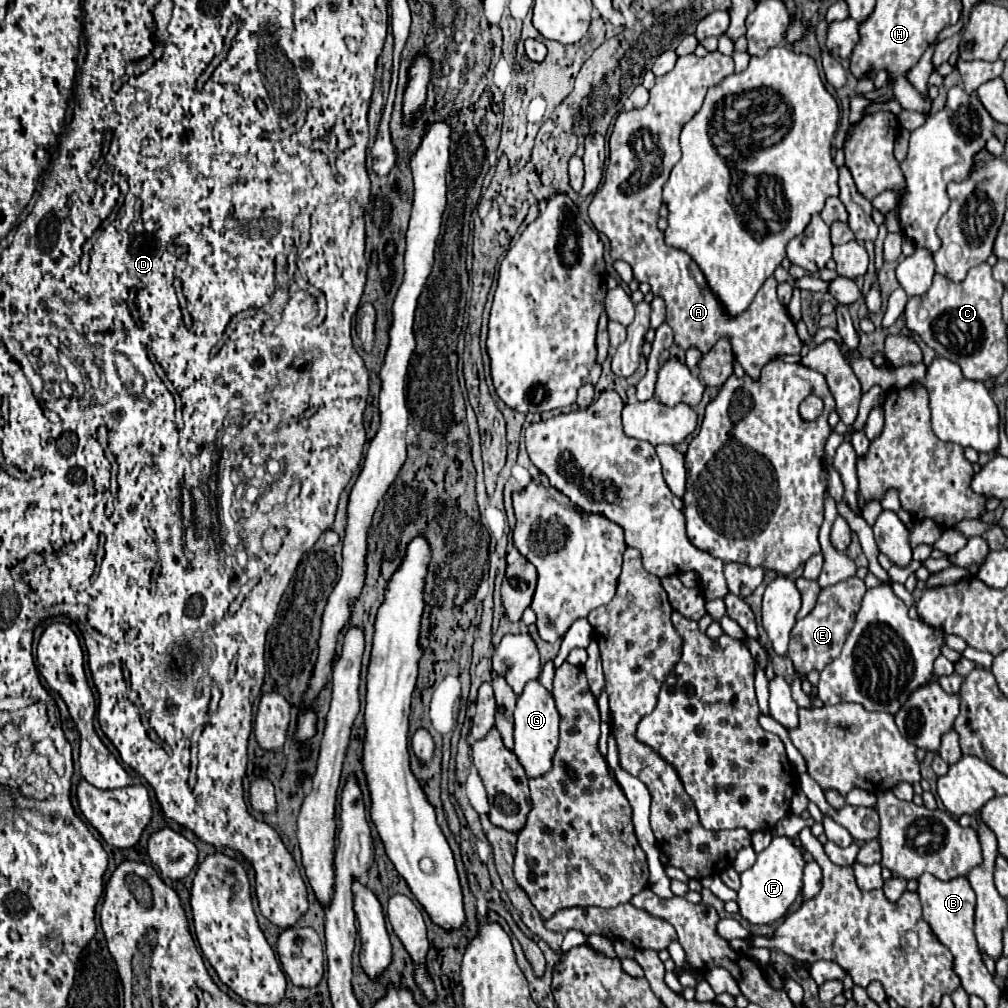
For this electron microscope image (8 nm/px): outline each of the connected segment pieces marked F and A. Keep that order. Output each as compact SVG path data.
M784 836L774 838L770 842L770 846L758 854L756 864L740 874L742 886L738 890L736 904L740 908L742 918L748 920L750 924L772 924L772 922L780 920L802 890L804 864L806 862L802 860L802 854L792 844L792 840L788 840Z
M710 52L706 58L698 58L696 54L680 56L674 70L664 74L662 78L656 78L654 88L650 90L650 100L644 108L640 110L624 110L618 114L614 122L614 130L610 136L610 158L606 166L606 174L602 180L602 186L594 194L590 202L588 216L594 224L594 228L602 234L608 236L610 240L610 256L614 260L624 260L632 266L634 280L636 282L648 282L652 286L654 296L660 296L666 302L666 324L674 330L674 342L688 350L688 348L698 348L702 354L708 352L718 338L728 338L732 344L732 352L740 366L744 368L746 374L752 378L758 378L762 366L770 362L778 354L798 354L802 348L802 342L796 334L794 324L790 322L790 316L786 312L786 306L782 306L776 298L776 286L778 282L774 276L766 278L762 288L758 290L756 298L752 304L738 316L730 316L718 296L710 290L702 270L698 264L682 250L672 248L664 242L664 232L658 230L658 210L662 206L662 186L670 176L670 170L676 166L680 160L680 146L678 146L678 136L682 126L692 120L692 116L700 110L706 92L712 86L718 86L728 74L734 72L734 60L732 56L724 56L720 52Z

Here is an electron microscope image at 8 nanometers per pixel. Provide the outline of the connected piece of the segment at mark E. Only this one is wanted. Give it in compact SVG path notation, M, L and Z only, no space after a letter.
M856 576L846 578L834 586L824 588L818 596L818 604L814 606L814 610L806 618L796 622L796 626L790 632L788 654L794 662L796 672L802 678L806 678L806 674L810 670L820 672L826 664L830 664L834 658L838 658L838 654L846 642L846 636L850 632L850 626L854 626L854 618L862 604L864 592L866 592L866 586L860 578L856 578Z

